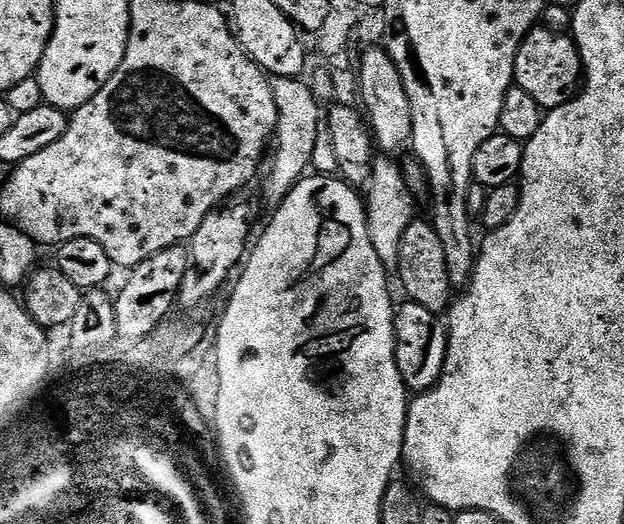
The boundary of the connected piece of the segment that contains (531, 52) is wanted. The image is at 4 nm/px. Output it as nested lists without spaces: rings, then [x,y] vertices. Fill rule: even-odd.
[[[535,26],[529,31],[514,58],[514,83],[532,96],[543,109],[553,109],[574,98],[583,78],[582,58],[578,44],[569,34],[550,27]]]

